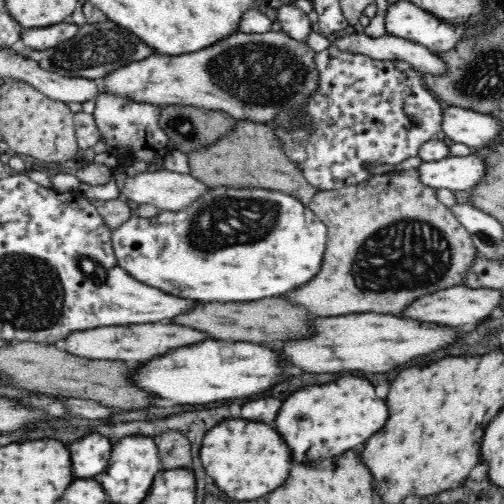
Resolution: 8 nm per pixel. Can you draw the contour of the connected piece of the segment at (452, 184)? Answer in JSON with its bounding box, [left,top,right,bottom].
[418,154,486,191]

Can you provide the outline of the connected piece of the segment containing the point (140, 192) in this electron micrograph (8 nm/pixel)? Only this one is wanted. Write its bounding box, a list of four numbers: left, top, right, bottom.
[119,171,208,211]

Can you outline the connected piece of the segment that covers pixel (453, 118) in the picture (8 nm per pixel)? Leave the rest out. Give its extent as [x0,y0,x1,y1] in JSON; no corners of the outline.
[440,106,500,148]

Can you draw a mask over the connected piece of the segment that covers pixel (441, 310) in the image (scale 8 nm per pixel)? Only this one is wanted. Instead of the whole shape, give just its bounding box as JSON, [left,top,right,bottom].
[398,286,502,326]

